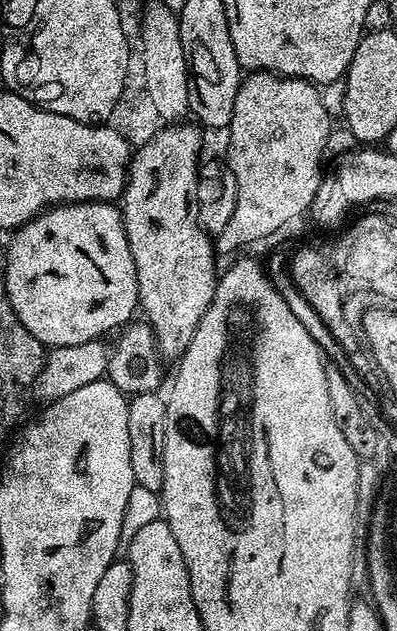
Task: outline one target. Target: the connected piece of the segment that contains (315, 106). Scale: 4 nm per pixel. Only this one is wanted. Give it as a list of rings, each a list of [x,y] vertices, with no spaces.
[[[251,71],[243,78],[239,91],[237,91],[231,123],[226,133],[226,135],[228,135],[228,157],[226,157],[226,163],[227,166],[232,169],[233,176],[236,177],[236,209],[233,210],[233,215],[229,218],[228,225],[225,226],[225,229],[222,230],[218,236],[215,236],[213,244],[215,256],[217,258],[222,259],[222,257],[228,256],[228,258],[231,258],[234,254],[238,253],[236,251],[240,247],[248,243],[254,243],[258,240],[267,240],[270,233],[274,233],[274,231],[280,229],[287,220],[303,216],[309,212],[322,180],[322,168],[320,169],[320,163],[322,157],[325,158],[327,138],[329,137],[331,130],[332,117],[327,113],[326,107],[324,107],[321,90],[315,84],[307,82],[306,79],[294,79],[291,75],[275,75],[268,71]]]

